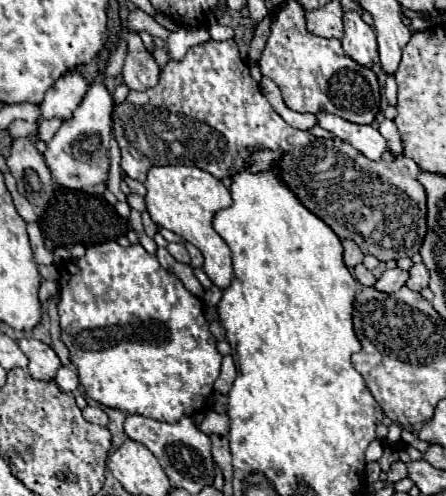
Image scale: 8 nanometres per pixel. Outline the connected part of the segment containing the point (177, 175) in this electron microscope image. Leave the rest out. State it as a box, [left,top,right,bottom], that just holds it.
[145,166,233,290]

